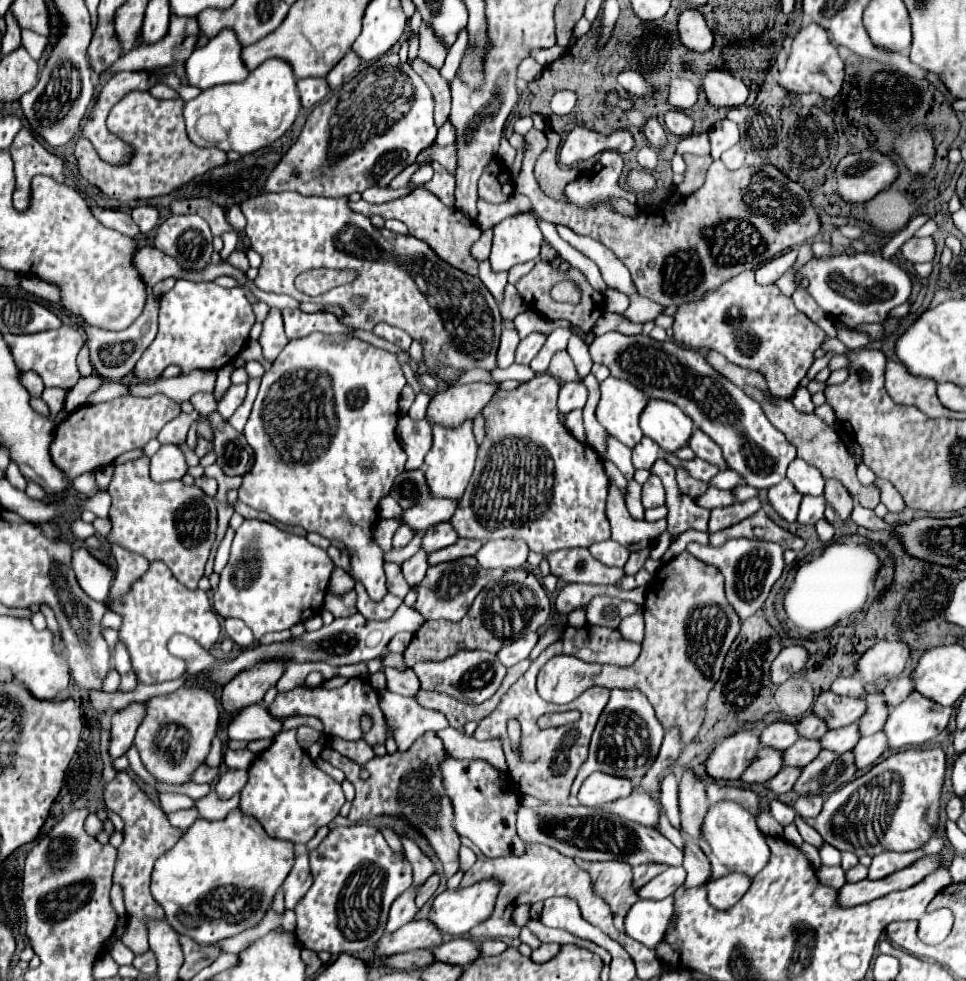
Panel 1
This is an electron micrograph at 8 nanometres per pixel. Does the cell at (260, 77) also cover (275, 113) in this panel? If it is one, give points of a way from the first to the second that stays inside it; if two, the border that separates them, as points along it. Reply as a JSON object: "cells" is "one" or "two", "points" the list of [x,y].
{"cells":"one","points":[[271,109]]}

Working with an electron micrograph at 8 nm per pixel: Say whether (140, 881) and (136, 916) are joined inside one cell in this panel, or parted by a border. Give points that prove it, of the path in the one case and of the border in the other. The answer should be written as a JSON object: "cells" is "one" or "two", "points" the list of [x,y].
{"cells":"one","points":[[129,906]]}

